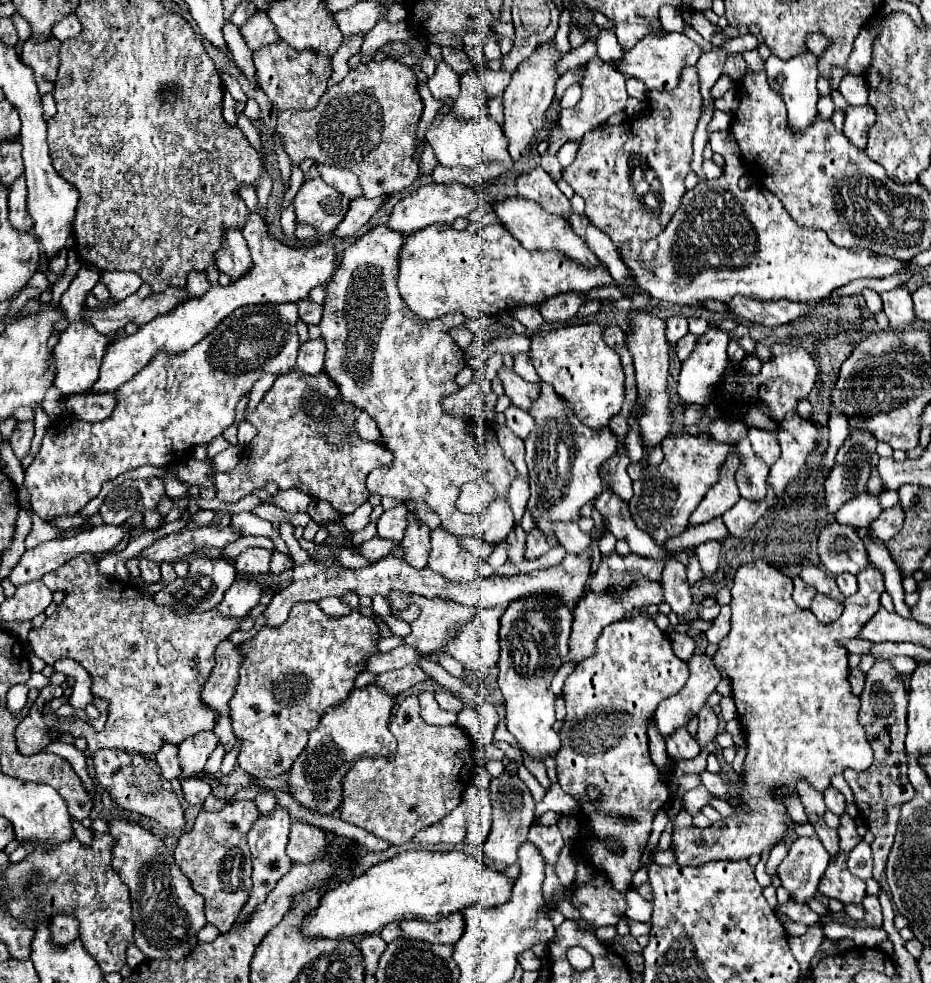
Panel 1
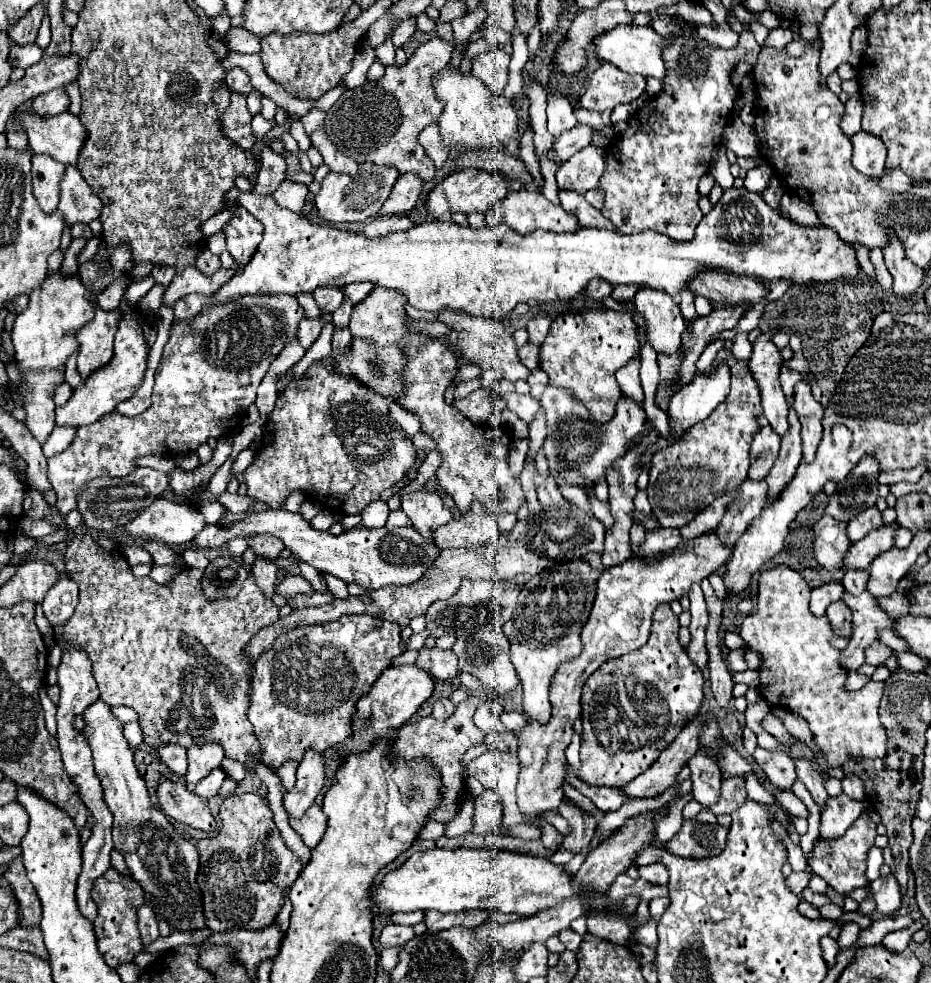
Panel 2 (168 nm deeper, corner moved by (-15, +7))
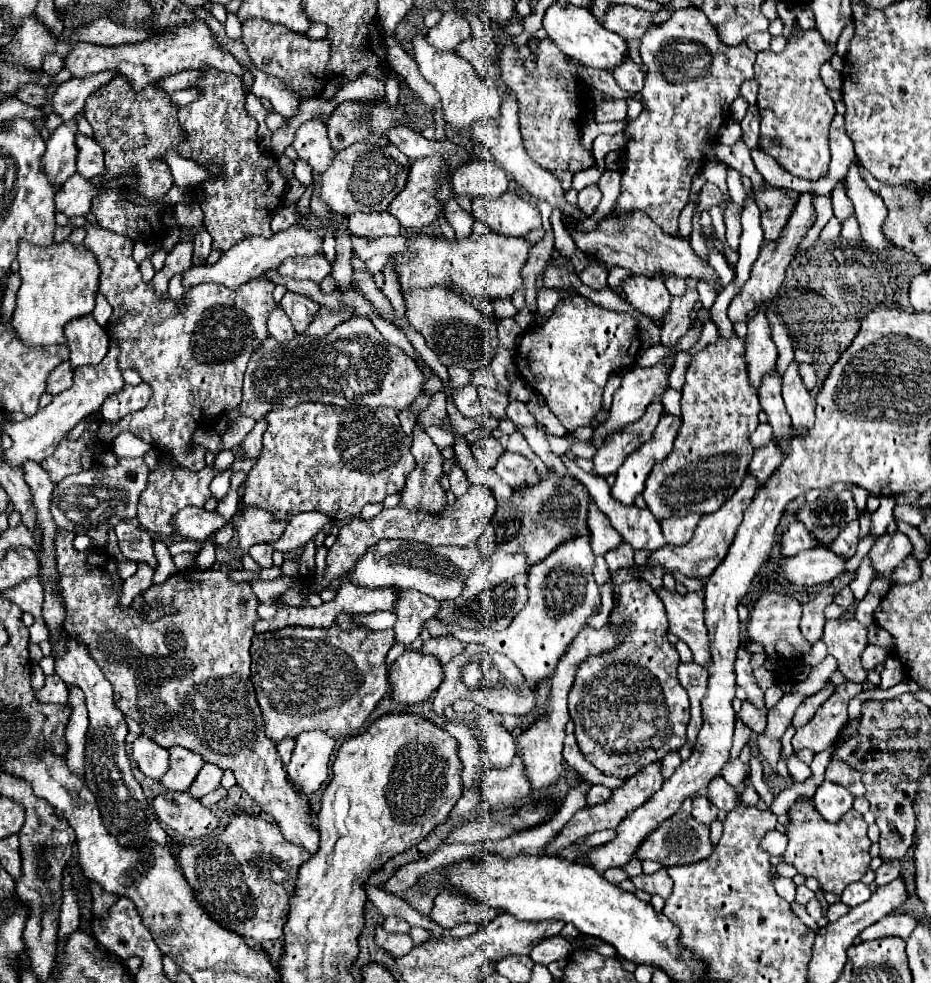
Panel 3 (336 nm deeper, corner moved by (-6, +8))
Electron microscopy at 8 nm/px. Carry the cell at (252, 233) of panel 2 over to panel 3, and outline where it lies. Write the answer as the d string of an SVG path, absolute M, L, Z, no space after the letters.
M203 67L201 71L205 75L191 85L201 91L201 97L177 111L177 119L185 129L185 139L179 143L177 153L217 175L201 183L205 193L201 209L205 213L203 227L213 237L213 249L225 253L231 245L247 237L273 235L269 223L285 197L287 179L279 173L277 155L263 151L259 145L257 121L245 111L241 79L213 67Z

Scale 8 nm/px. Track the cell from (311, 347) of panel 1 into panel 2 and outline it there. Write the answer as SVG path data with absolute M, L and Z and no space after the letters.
M344 298L342 306L332 314L332 316L334 316L334 328L336 328L336 330L348 326L348 322L350 322L350 314L352 314L352 306L354 306L354 304L352 304L348 298Z

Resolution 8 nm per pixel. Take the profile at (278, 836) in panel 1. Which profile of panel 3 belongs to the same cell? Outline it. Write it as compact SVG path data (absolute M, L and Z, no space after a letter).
M307 731L297 737L287 773L295 783L301 785L305 795L315 793L327 779L333 747L335 739L323 731Z

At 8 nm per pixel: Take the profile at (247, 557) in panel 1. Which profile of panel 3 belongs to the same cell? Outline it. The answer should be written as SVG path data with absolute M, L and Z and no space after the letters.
M243 505L243 511L235 513L233 519L235 519L235 531L237 531L239 545L245 553L255 543L277 541L287 525L287 519L275 521L271 513L267 513L265 509L249 507L249 505Z

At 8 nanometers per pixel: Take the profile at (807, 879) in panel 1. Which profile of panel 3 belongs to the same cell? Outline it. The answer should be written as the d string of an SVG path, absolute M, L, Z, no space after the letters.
M823 781L813 797L813 803L821 817L831 823L839 821L839 817L843 817L853 807L853 801L855 797L845 787L831 781Z

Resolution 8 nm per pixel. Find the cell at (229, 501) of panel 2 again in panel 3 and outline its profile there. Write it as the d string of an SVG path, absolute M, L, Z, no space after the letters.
M231 451L221 452L214 461L213 466L205 466L203 471L193 473L189 469L179 467L177 463L157 463L155 469L149 471L147 477L147 487L139 495L139 505L137 505L137 521L141 527L145 527L151 533L171 537L175 533L173 529L173 519L183 507L203 507L203 503L211 497L209 493L209 477L215 477L217 471L224 471L235 460Z

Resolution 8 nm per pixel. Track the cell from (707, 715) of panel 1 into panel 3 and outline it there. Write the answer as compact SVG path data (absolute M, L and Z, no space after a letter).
M665 587L655 589L655 593L665 605L669 633L677 635L689 645L695 663L707 667L711 657L707 643L707 627L703 621L703 597L697 593L679 595L675 591L667 591Z

